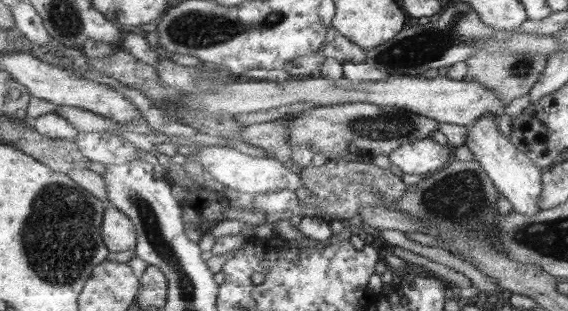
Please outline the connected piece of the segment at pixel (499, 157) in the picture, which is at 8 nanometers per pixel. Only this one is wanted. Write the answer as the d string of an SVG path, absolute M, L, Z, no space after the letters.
M485 115L477 123L473 123L465 145L473 153L474 159L491 176L499 192L512 204L517 213L531 216L537 215L542 210L540 198L544 191L544 169L539 167L529 155L519 150L501 131L495 115Z

